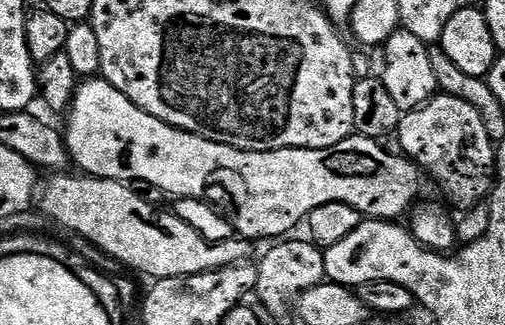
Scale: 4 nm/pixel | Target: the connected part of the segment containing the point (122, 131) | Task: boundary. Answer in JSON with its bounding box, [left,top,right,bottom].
[65,78,421,242]

